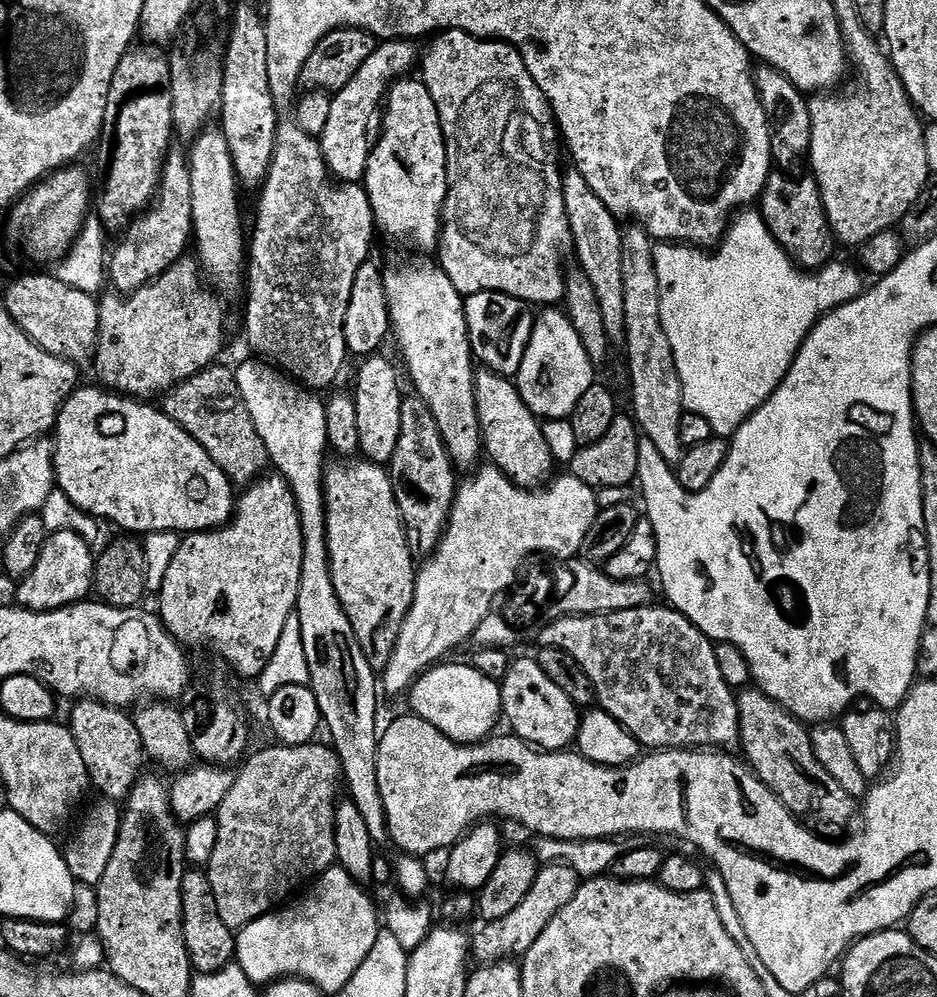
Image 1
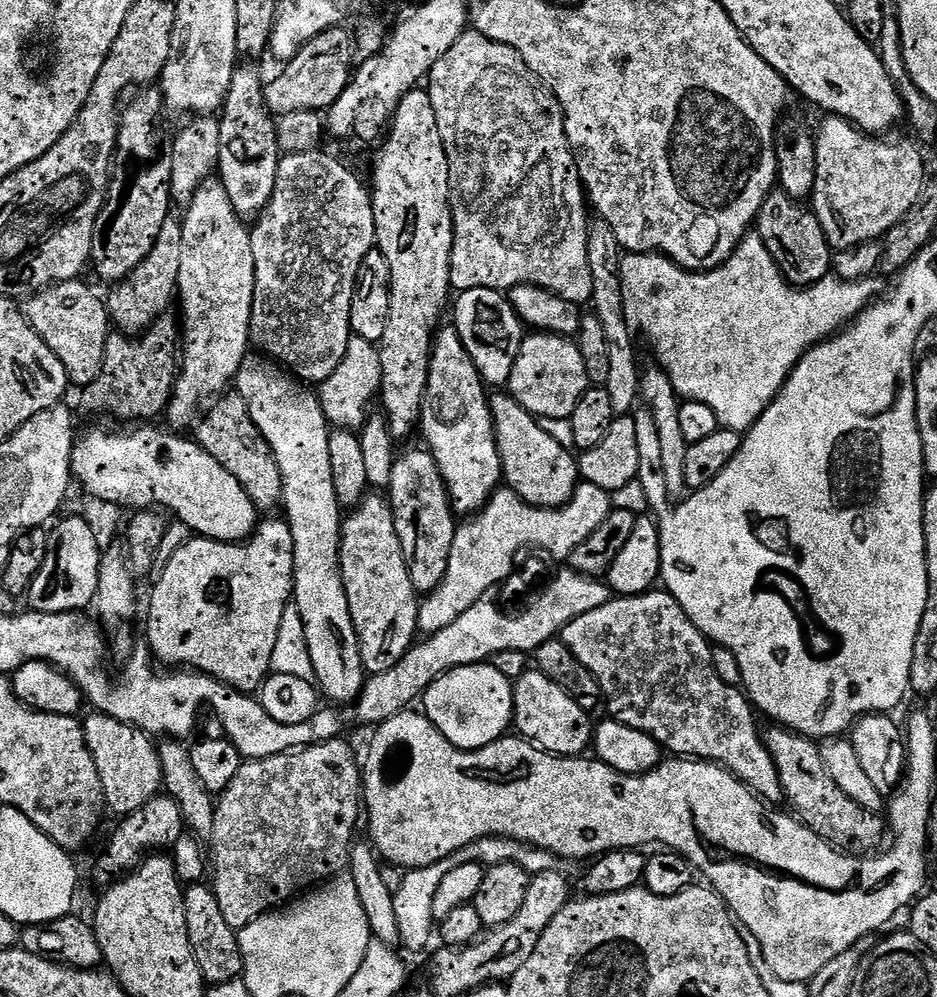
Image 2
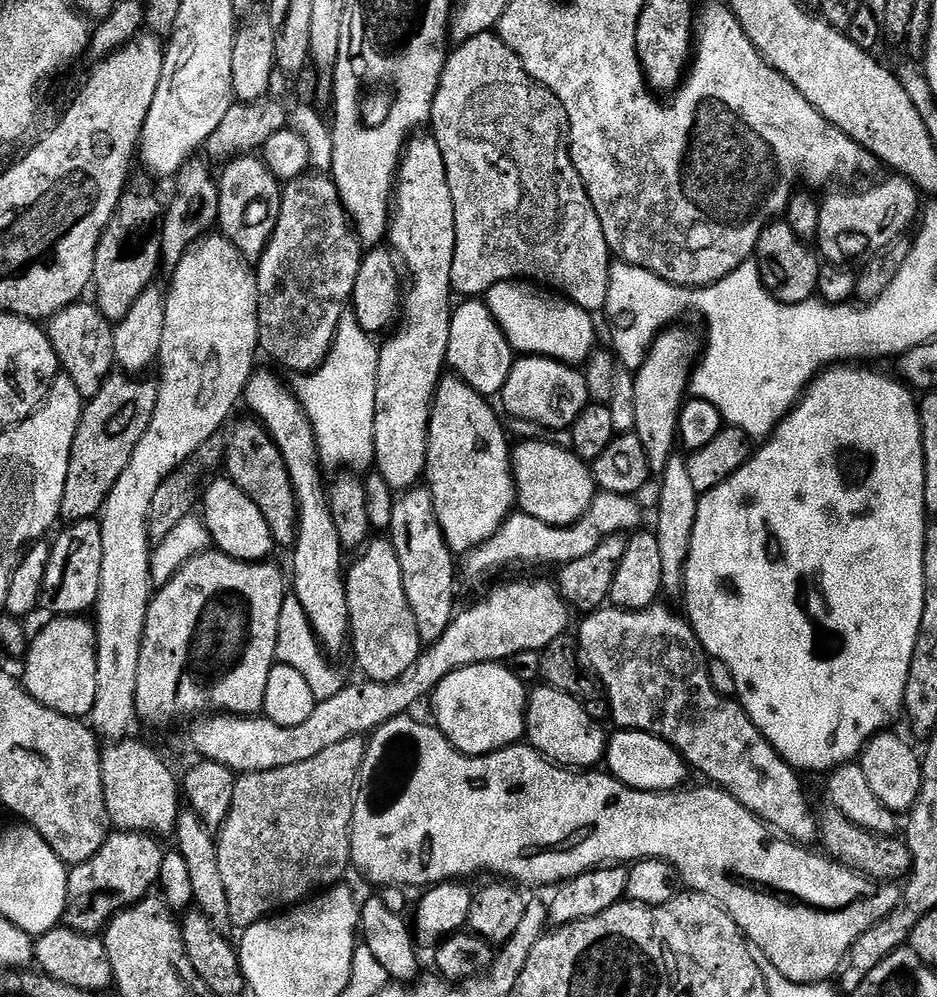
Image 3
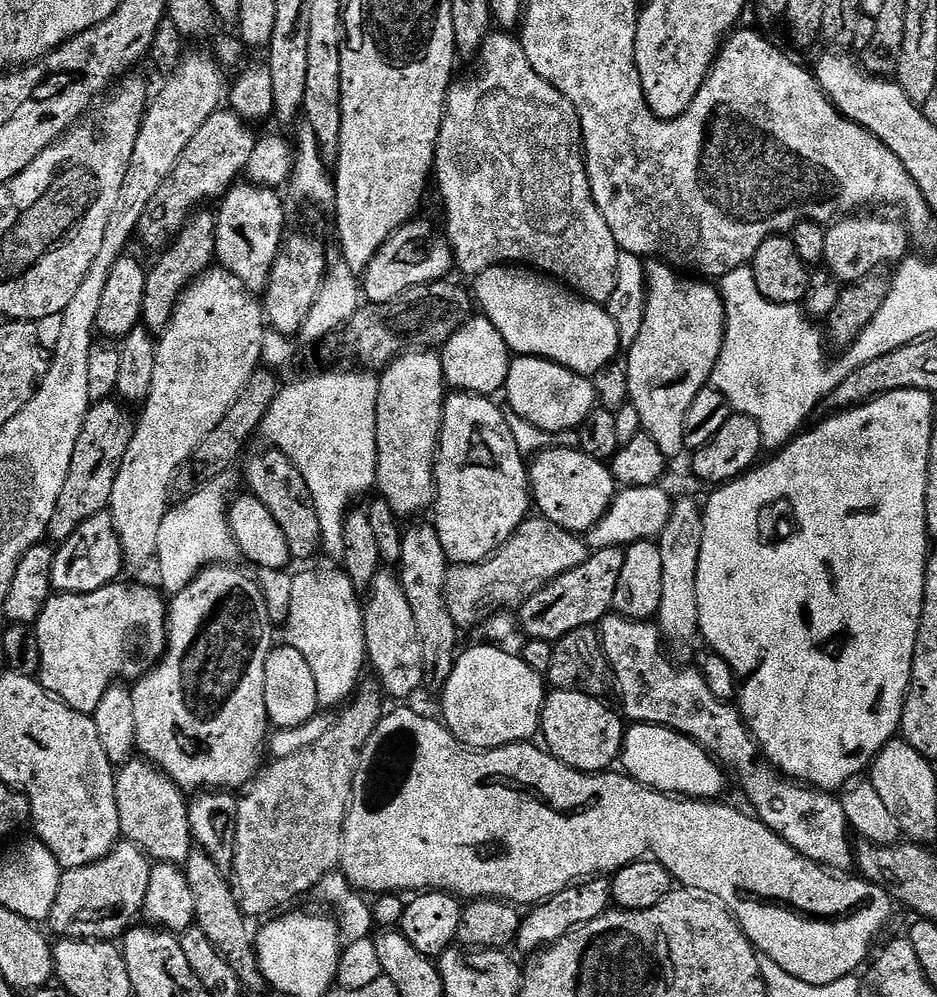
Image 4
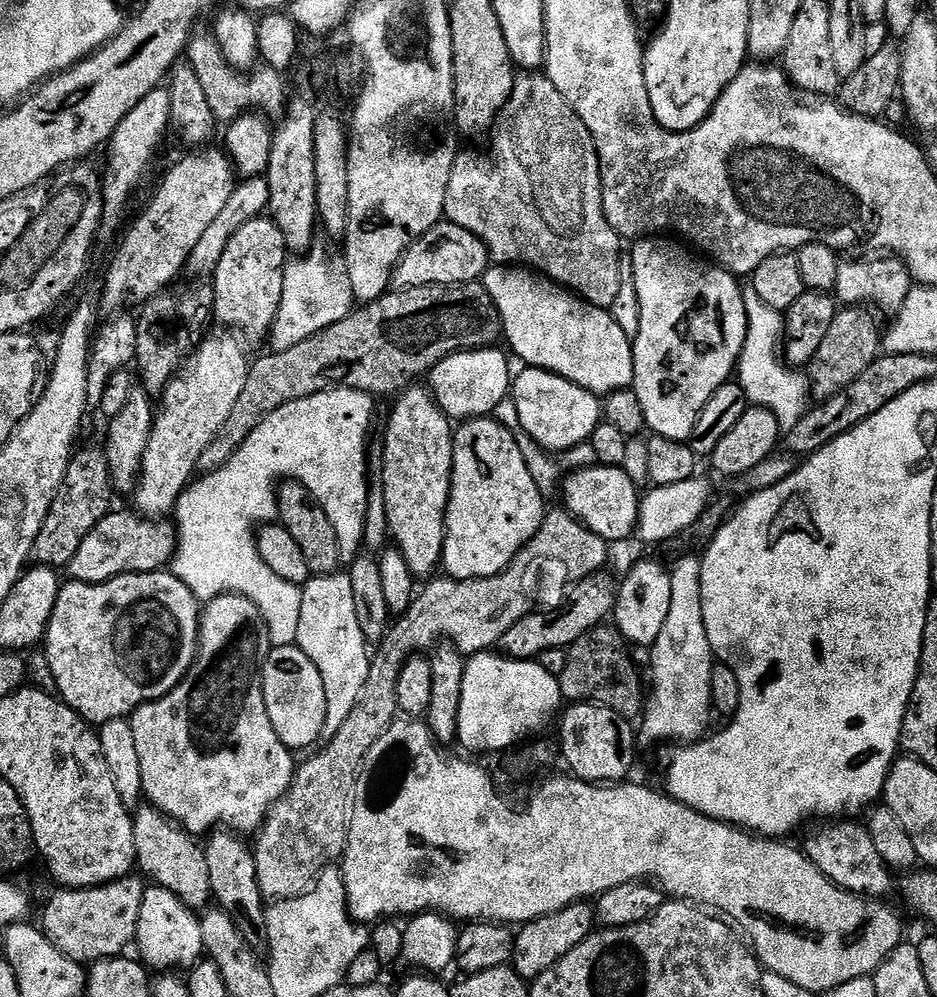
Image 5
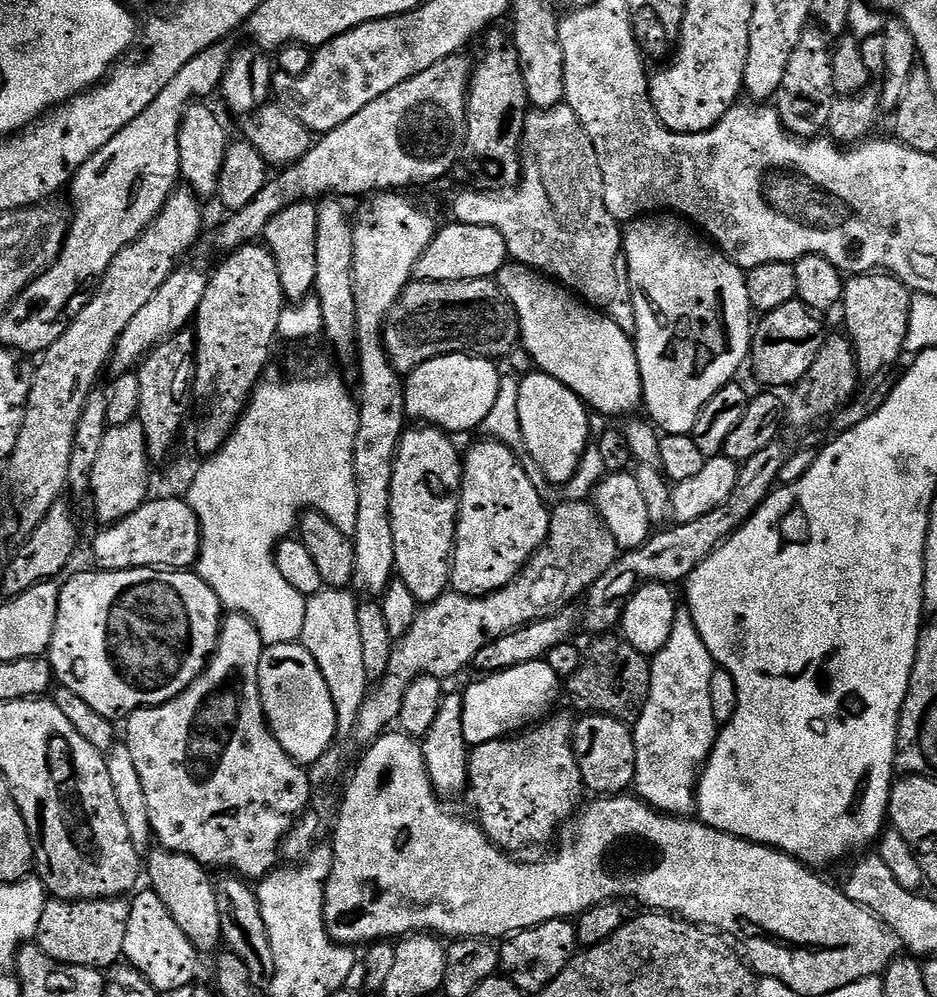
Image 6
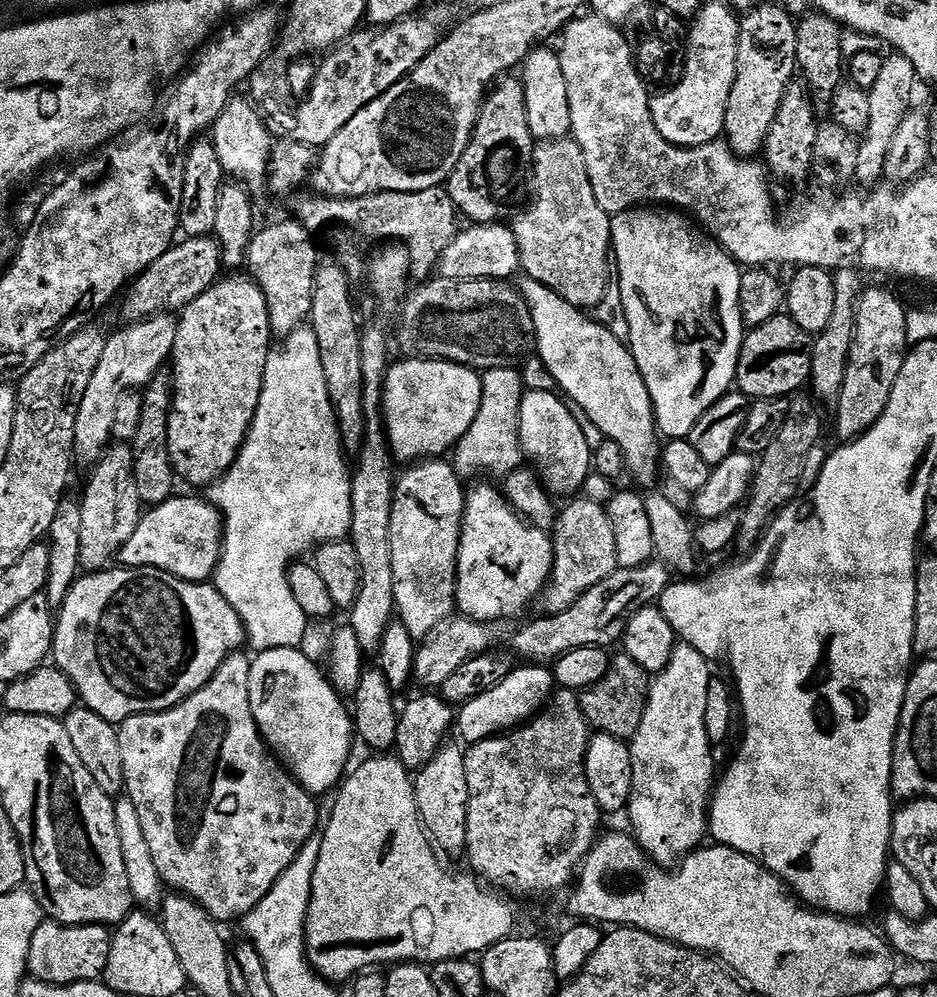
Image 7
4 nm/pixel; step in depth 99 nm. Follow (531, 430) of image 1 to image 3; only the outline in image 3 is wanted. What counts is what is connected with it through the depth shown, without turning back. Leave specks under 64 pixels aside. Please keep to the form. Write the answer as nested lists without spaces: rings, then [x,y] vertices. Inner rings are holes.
[[[526,440],[511,449],[512,474],[516,477],[516,498],[518,508],[523,515],[533,516],[555,528],[566,528],[576,524],[590,510],[590,506],[598,495],[598,485],[589,461],[578,458],[575,452],[567,447],[559,448],[548,440]]]

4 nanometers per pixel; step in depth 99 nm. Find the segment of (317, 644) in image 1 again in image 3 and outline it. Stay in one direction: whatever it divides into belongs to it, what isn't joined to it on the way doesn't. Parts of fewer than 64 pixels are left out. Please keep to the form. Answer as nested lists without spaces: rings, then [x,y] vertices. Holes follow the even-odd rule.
[[[261,370],[253,371],[252,377],[248,380],[248,385],[244,387],[244,395],[242,397],[243,403],[246,405],[248,403],[248,408],[253,412],[255,419],[259,421],[263,427],[268,429],[270,435],[272,435],[272,440],[278,446],[278,450],[282,454],[282,458],[286,462],[286,470],[290,474],[290,480],[295,488],[296,494],[296,508],[298,515],[298,527],[296,529],[296,543],[291,549],[290,555],[292,555],[292,576],[296,579],[296,588],[294,588],[294,594],[300,602],[302,602],[302,608],[306,610],[308,614],[308,620],[312,623],[312,629],[316,631],[316,639],[320,641],[325,653],[333,654],[332,652],[340,652],[343,648],[347,649],[350,644],[350,625],[348,623],[348,603],[346,602],[346,586],[344,585],[346,579],[346,560],[344,564],[344,559],[346,559],[346,553],[344,548],[338,542],[338,526],[334,526],[334,514],[330,512],[330,502],[328,501],[329,489],[326,487],[326,482],[324,486],[324,476],[325,473],[322,471],[322,465],[320,462],[320,451],[316,445],[316,434],[312,429],[312,422],[308,417],[304,405],[300,403],[300,397],[287,383],[280,381],[278,377],[272,372],[260,372]]]

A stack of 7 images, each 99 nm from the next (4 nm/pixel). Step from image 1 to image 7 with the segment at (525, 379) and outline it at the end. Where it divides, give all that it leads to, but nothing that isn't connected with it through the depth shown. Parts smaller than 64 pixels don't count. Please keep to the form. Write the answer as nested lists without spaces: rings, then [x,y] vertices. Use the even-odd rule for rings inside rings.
[[[552,390],[547,391],[525,391],[524,398],[520,403],[520,447],[523,455],[533,460],[535,471],[544,482],[545,488],[553,497],[572,498],[576,492],[588,480],[588,475],[594,472],[594,451],[587,436],[584,433],[585,425],[580,424],[581,417],[568,409],[569,401],[563,395],[555,396]]]

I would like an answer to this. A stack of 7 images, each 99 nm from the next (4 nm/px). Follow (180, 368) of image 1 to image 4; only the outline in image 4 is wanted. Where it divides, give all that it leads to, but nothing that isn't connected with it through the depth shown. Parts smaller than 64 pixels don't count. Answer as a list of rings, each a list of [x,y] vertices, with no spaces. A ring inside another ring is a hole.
[[[115,399],[96,402],[91,405],[84,419],[82,434],[78,434],[78,443],[74,446],[74,458],[70,458],[70,474],[66,474],[66,486],[62,486],[62,494],[58,494],[58,506],[54,510],[54,518],[50,518],[48,536],[56,542],[68,540],[82,522],[94,518],[94,514],[105,511],[111,505],[114,494],[114,478],[118,478],[118,470],[122,466],[122,458],[126,458],[126,446],[132,441],[133,417],[128,417],[129,409]]]

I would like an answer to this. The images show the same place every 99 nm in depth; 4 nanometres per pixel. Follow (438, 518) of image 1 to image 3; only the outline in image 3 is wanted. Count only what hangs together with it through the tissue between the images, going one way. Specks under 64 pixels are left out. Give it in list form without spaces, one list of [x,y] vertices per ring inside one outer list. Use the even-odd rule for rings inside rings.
[[[417,486],[396,496],[390,539],[398,554],[398,562],[402,562],[402,586],[406,586],[406,598],[410,602],[410,610],[414,610],[414,622],[418,622],[420,643],[427,646],[438,642],[438,638],[442,638],[442,634],[446,634],[446,630],[452,625],[452,618],[458,611],[458,560],[448,549],[448,543],[442,534],[431,488]]]

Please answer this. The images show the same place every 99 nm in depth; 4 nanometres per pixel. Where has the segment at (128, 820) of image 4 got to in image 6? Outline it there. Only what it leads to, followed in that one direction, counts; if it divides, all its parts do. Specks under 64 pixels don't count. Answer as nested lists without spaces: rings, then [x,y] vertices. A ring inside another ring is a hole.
[[[153,847],[146,856],[146,880],[149,880],[151,891],[166,902],[166,910],[182,926],[186,938],[198,950],[204,948],[219,949],[222,944],[222,914],[218,910],[216,886],[209,869],[199,864],[186,854],[171,852],[168,848]]]

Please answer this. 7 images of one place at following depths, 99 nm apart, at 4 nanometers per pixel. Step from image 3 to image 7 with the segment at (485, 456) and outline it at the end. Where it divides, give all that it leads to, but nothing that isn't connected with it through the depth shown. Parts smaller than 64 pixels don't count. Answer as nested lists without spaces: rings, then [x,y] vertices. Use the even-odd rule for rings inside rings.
[[[477,483],[476,489],[467,493],[464,502],[464,530],[460,535],[460,554],[458,556],[458,566],[456,567],[456,605],[461,617],[469,620],[483,620],[485,622],[508,622],[511,616],[520,616],[528,608],[528,603],[535,601],[549,587],[552,579],[552,574],[556,566],[556,549],[554,547],[554,540],[551,535],[548,536],[543,527],[537,526],[524,519],[519,512],[513,508],[512,503],[509,502],[507,496],[499,487],[496,488],[492,484]]]

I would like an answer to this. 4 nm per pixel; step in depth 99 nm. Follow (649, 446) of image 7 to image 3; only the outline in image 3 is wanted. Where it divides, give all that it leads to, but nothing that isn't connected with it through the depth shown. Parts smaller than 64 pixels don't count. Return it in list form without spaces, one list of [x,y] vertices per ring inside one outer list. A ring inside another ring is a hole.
[[[507,280],[498,282],[487,292],[486,303],[492,311],[492,316],[500,324],[513,349],[517,353],[530,356],[547,356],[550,360],[558,360],[561,364],[580,366],[587,361],[593,352],[597,351],[596,324],[593,313],[587,312],[563,294],[557,294],[544,286],[532,282]]]

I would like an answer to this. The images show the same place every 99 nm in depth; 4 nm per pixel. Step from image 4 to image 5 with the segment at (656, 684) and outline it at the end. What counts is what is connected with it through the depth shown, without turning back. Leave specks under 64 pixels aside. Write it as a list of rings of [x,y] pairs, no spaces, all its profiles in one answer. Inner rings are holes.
[[[851,819],[839,822],[824,822],[821,828],[812,828],[802,843],[802,851],[810,863],[822,873],[831,884],[837,884],[842,890],[865,898],[884,898],[888,891],[893,891],[888,865],[882,862],[878,850],[874,850],[867,827],[863,823],[852,824]],[[841,823],[841,824],[840,824]]]

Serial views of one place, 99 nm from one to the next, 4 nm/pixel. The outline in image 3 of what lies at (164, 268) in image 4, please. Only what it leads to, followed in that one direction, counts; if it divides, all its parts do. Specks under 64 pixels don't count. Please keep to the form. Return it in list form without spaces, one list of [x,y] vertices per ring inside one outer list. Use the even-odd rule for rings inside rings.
[[[200,159],[187,160],[180,167],[180,171],[174,177],[176,193],[173,194],[172,201],[166,204],[166,211],[162,216],[160,259],[163,267],[168,270],[175,269],[193,242],[201,236],[209,235],[217,227],[220,219],[220,185],[214,172],[212,176],[213,165],[207,159]]]

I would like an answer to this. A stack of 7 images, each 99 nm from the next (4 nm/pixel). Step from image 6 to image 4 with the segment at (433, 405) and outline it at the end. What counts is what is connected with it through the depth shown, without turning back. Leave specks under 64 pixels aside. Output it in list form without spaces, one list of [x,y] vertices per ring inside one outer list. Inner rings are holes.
[[[483,314],[473,315],[472,319],[444,343],[439,353],[444,371],[444,382],[449,389],[460,394],[495,397],[496,391],[503,389],[508,382],[510,349],[498,334],[498,330]]]

